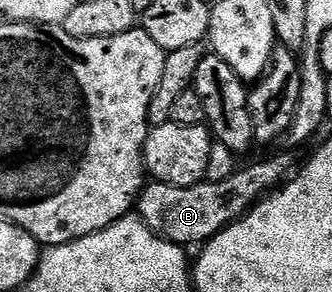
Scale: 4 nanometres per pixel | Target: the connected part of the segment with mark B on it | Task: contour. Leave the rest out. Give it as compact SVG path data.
M273 156L270 160L257 160L254 164L238 167L231 178L223 182L202 180L195 186L171 186L170 184L146 183L137 197L136 215L156 236L173 244L190 246L204 245L229 224L234 224L254 208L257 201L277 191L294 171L295 163L289 156Z

